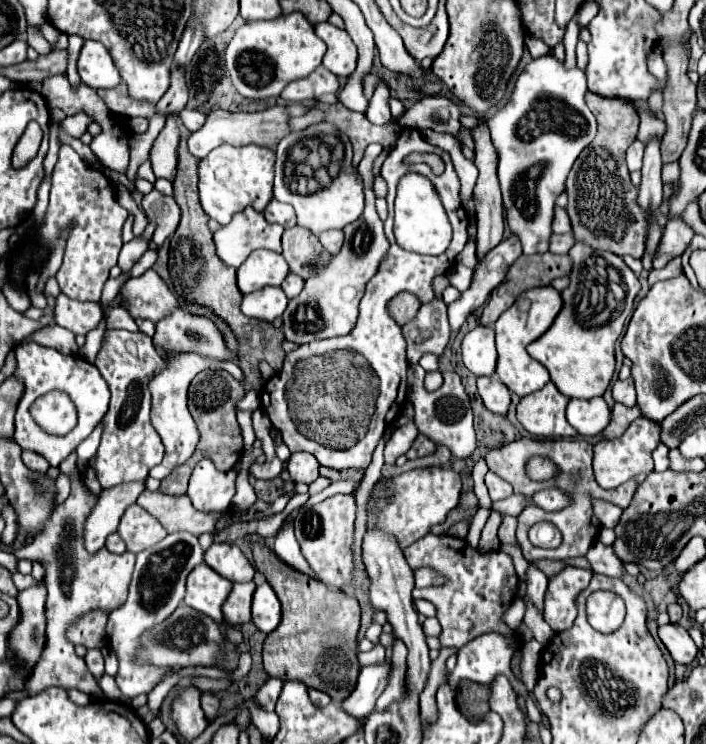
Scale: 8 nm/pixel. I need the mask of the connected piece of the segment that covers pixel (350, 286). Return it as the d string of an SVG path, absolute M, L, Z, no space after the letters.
M370 144L364 152L362 162L358 164L358 172L364 176L364 186L366 186L366 208L358 220L350 222L344 228L346 240L342 250L332 258L332 262L326 268L322 268L318 276L306 280L306 286L300 292L300 296L290 300L286 312L282 314L282 320L284 320L282 330L286 340L290 342L308 344L314 340L346 336L356 324L358 304L364 294L364 286L378 272L378 266L390 248L382 230L382 220L378 218L378 212L374 208L372 174L370 174L372 162L380 152L382 152L380 144Z

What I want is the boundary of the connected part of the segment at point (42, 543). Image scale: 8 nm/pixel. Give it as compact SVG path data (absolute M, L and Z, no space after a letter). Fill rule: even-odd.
M68 456L60 464L60 472L70 476L72 490L70 496L66 498L64 504L56 506L52 516L48 518L44 530L36 536L34 542L26 544L20 550L14 550L16 558L30 558L38 560L44 570L46 570L46 646L44 652L38 660L38 664L32 670L32 676L26 684L26 690L34 696L50 686L60 686L60 688L76 688L84 694L98 694L102 692L100 686L96 684L94 676L88 672L84 658L80 658L74 652L74 644L68 640L66 630L70 624L74 624L78 618L92 610L102 610L102 612L112 612L126 600L126 588L130 584L130 576L134 570L134 554L124 552L124 554L112 554L106 548L100 548L96 554L86 552L84 548L84 522L88 514L92 512L90 508L96 506L98 496L92 494L84 478L76 466L76 456Z

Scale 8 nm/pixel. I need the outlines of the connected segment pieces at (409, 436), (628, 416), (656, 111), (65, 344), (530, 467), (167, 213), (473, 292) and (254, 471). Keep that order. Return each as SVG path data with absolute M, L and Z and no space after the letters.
M412 406L406 408L406 416L410 418L410 422L402 428L396 428L390 436L390 440L386 442L386 448L384 448L384 464L388 466L394 466L396 458L400 454L406 454L408 448L412 446L412 442L416 440L418 436L418 430L414 428L414 412L412 412Z
M616 404L614 410L612 410L612 420L610 424L606 426L606 430L602 432L604 438L618 438L624 434L624 430L632 424L632 420L636 420L640 416L640 408L638 406L632 406L632 408L626 408L624 404Z
M654 92L654 96L650 96L650 100L648 100L648 108L650 108L650 112L652 112L658 120L664 120L664 114L662 114L662 94Z
M50 324L48 328L44 330L38 330L36 334L24 338L26 340L32 340L32 342L38 342L42 346L52 346L60 352L66 352L66 354L76 354L78 352L78 344L74 340L74 334L66 328L60 328L58 324Z
M534 456L534 458L530 458L530 460L526 462L526 474L528 474L528 478L538 480L538 482L550 480L550 478L554 478L558 472L560 472L558 466L556 466L552 460L548 460L548 458Z
M152 190L142 198L142 208L148 216L148 220L156 222L156 232L152 236L152 242L162 246L162 242L174 234L180 222L180 208L174 204L172 196L164 196L158 190Z
M510 236L508 240L502 240L496 248L492 248L476 266L472 284L462 296L448 306L448 318L452 330L458 330L464 320L478 310L490 296L490 292L504 280L510 264L521 256L522 246L516 236Z
M276 458L274 462L260 464L254 462L250 467L250 474L257 479L269 480L278 476L282 472L282 462Z

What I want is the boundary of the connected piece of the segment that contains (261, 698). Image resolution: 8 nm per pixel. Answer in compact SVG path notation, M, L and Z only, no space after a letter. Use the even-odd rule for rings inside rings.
M268 678L268 682L256 692L256 700L262 708L266 710L274 710L274 704L278 700L278 694L282 690L282 680L280 678Z

